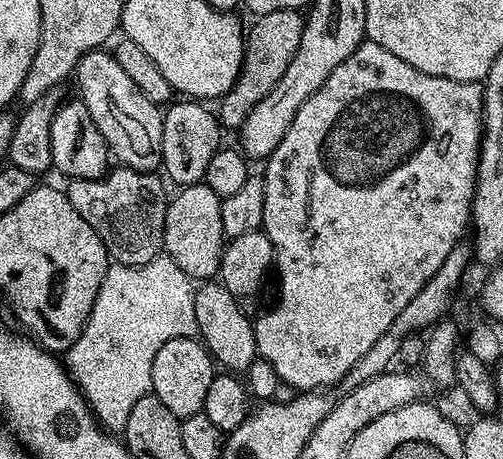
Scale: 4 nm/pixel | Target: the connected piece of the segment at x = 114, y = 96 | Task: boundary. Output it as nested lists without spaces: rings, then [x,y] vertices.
[[[103,48],[89,52],[75,67],[73,78],[79,81],[78,97],[85,108],[89,108],[89,116],[93,124],[97,124],[97,132],[105,136],[114,161],[134,170],[158,171],[163,165],[163,110],[151,102],[133,80],[129,80],[125,68],[117,64],[114,53]]]

